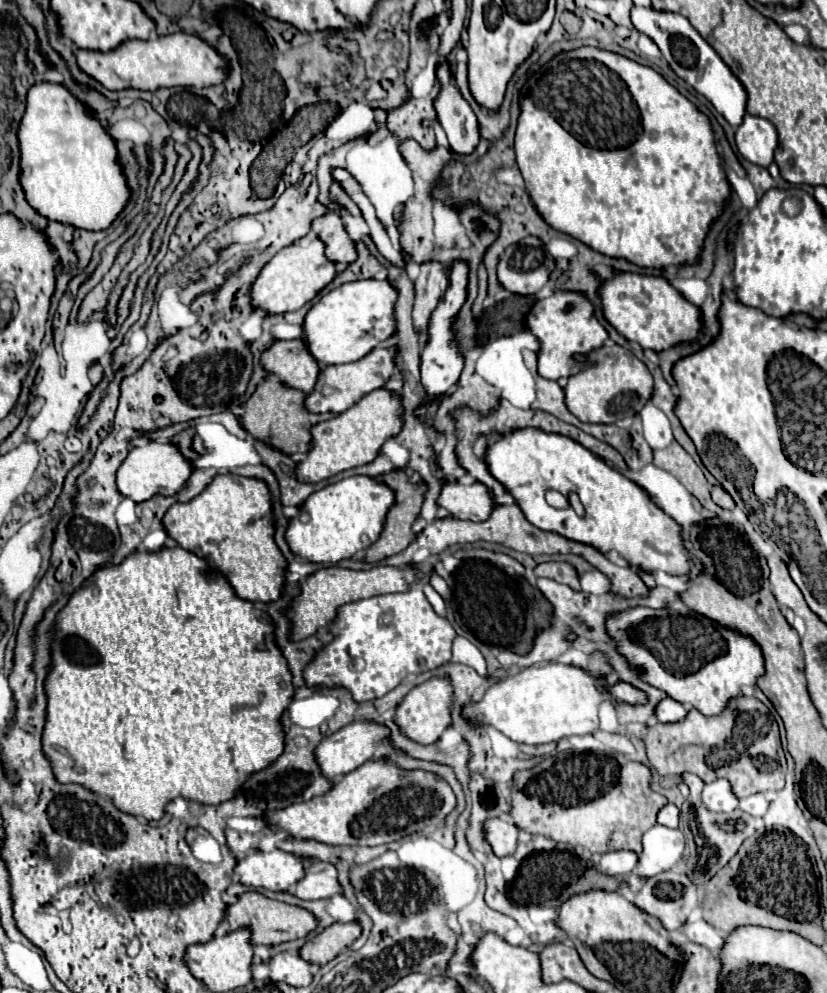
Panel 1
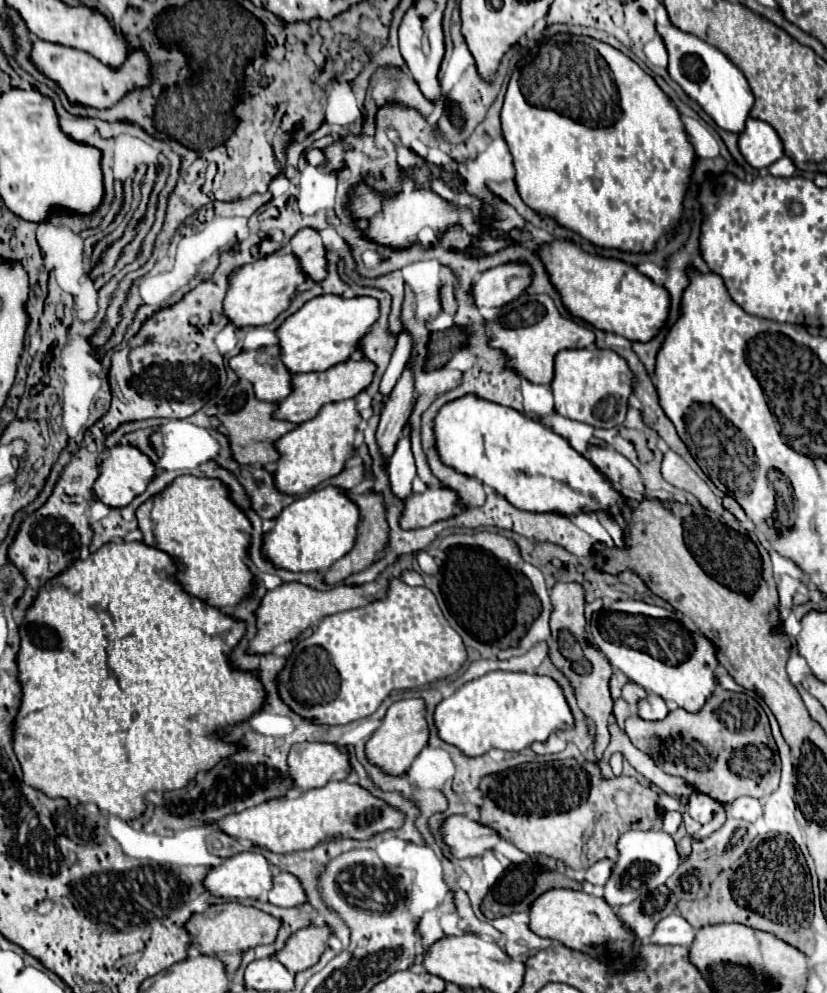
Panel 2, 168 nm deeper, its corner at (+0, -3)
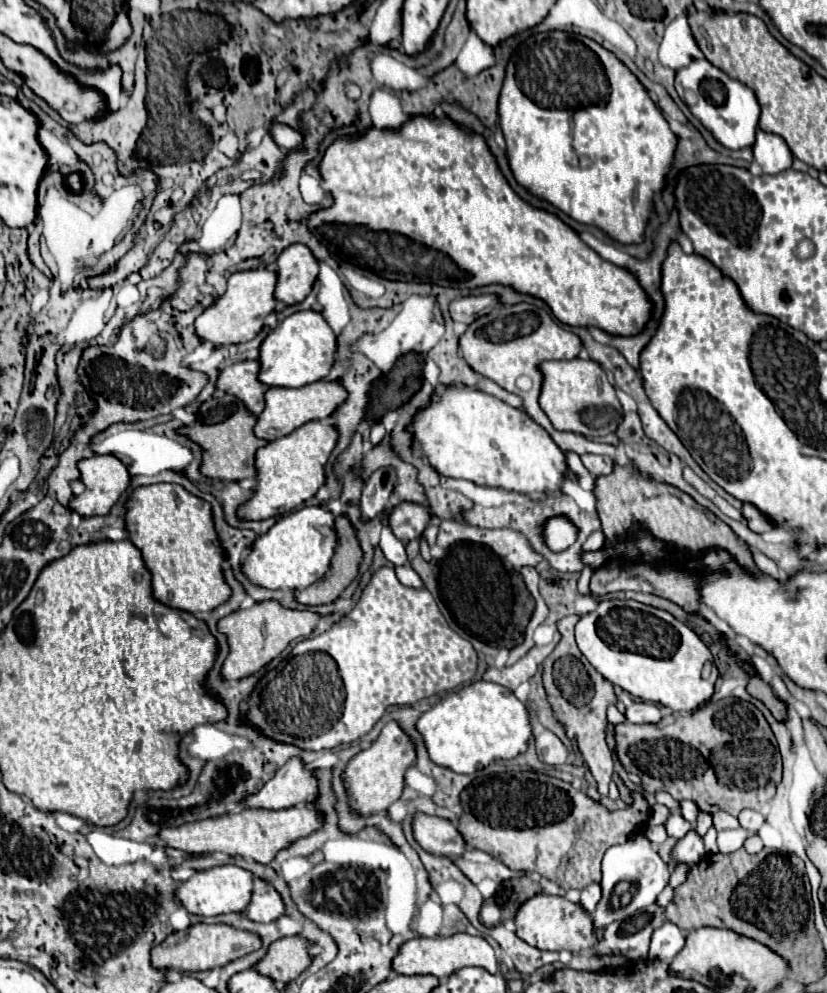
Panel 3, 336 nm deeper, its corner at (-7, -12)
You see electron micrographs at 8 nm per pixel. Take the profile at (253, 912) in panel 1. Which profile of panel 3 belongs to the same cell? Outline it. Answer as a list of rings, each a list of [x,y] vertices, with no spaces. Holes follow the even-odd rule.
[[[193,924],[187,930],[173,932],[167,936],[167,940],[153,948],[151,962],[155,968],[161,970],[185,970],[185,972],[199,972],[199,970],[211,970],[221,968],[249,952],[255,952],[261,948],[261,938],[253,932],[233,928],[229,924]]]

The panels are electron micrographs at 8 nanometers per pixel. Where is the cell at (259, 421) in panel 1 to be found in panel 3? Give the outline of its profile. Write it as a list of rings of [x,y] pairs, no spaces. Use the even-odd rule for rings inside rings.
[[[219,392],[213,396],[213,410],[207,416],[197,416],[193,426],[185,426],[181,432],[187,434],[193,442],[205,448],[201,472],[209,478],[217,480],[245,480],[257,474],[255,468],[255,450],[263,448],[267,440],[257,438],[253,428],[257,424],[257,416],[245,408],[245,404],[229,392]]]

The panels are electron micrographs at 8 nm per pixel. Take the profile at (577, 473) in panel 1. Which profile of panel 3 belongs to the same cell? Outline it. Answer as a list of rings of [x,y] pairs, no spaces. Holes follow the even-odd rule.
[[[449,386],[441,394],[439,404],[431,404],[427,410],[415,414],[411,424],[413,438],[421,442],[423,454],[429,458],[431,466],[447,478],[471,480],[479,486],[503,488],[517,494],[535,494],[535,492],[553,492],[561,494],[563,480],[569,478],[563,470],[569,470],[565,452],[551,440],[545,428],[541,428],[527,412],[517,410],[503,400],[473,390],[467,386]]]

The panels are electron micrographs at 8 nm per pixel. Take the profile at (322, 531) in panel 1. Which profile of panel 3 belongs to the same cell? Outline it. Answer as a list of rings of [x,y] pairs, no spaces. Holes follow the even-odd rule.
[[[303,506],[283,516],[269,532],[253,542],[251,554],[243,560],[243,572],[263,588],[303,590],[321,580],[331,568],[337,540],[335,516],[325,506]]]

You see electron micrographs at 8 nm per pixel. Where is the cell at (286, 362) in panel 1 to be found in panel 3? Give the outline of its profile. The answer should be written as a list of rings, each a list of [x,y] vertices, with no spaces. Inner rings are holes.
[[[259,360],[227,366],[221,370],[221,376],[217,380],[217,388],[229,390],[231,394],[239,396],[239,400],[243,400],[245,406],[253,414],[261,414],[265,410],[267,388],[259,380],[259,372],[261,372]]]

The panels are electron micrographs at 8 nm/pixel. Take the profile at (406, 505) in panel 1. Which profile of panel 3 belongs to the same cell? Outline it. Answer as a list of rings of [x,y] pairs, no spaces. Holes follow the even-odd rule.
[[[343,514],[343,516],[337,516],[335,530],[339,532],[339,548],[335,550],[335,560],[331,562],[331,572],[327,572],[327,576],[323,576],[321,582],[315,582],[315,584],[307,586],[305,590],[297,592],[297,600],[301,604],[317,606],[317,604],[335,602],[359,574],[363,550],[361,550],[355,526]]]

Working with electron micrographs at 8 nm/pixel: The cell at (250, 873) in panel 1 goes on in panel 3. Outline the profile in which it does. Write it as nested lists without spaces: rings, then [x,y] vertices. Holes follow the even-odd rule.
[[[235,864],[215,866],[209,870],[197,872],[187,882],[181,882],[177,886],[177,896],[179,896],[179,902],[191,914],[199,914],[199,916],[219,916],[219,914],[227,914],[227,912],[243,912],[247,908],[247,904],[251,902],[255,880],[257,878],[249,870],[239,868]]]

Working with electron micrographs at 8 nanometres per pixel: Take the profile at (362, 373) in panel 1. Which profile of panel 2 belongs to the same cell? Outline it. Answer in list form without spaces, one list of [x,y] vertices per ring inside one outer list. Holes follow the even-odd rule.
[[[366,359],[360,361],[344,361],[338,363],[336,367],[330,367],[328,371],[322,373],[300,373],[292,377],[292,391],[286,399],[276,403],[276,411],[272,413],[274,419],[282,419],[282,421],[290,421],[290,423],[304,423],[308,419],[312,419],[320,407],[324,407],[326,403],[338,403],[338,401],[346,401],[356,397],[362,389],[366,389],[372,381],[376,365],[372,365]]]

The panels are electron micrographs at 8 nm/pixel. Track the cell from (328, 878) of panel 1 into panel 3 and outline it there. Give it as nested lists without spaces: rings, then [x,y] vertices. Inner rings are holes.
[[[265,880],[255,882],[255,896],[245,910],[247,918],[255,922],[273,922],[285,914],[285,904],[281,894]]]

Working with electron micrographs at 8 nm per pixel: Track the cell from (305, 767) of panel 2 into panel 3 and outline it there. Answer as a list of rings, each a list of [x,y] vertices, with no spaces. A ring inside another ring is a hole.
[[[291,758],[273,780],[269,780],[245,806],[265,808],[265,810],[283,810],[315,798],[319,792],[319,780],[311,770],[305,768],[301,758]]]

